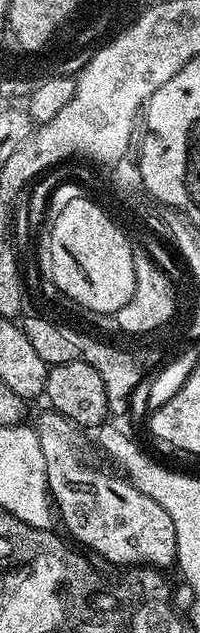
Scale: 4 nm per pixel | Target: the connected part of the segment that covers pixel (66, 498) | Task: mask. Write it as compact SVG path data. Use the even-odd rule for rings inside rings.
M52 410L44 411L38 414L35 429L43 448L49 495L60 523L65 523L66 530L78 540L76 543L82 549L90 548L95 555L102 556L113 564L125 564L121 566L148 566L169 570L176 560L178 563L178 521L173 520L171 514L167 514L167 510L163 510L163 506L155 502L155 498L147 498L147 494L143 494L134 484L130 484L124 475L112 476L109 472L100 472L99 469L84 464L80 454L77 453L78 429L63 414Z

